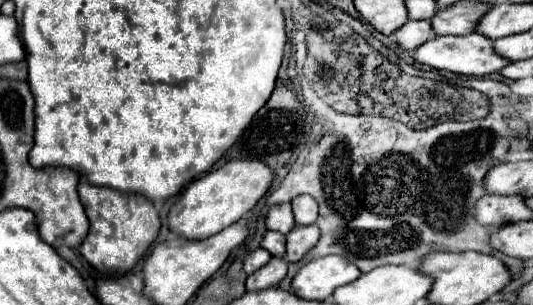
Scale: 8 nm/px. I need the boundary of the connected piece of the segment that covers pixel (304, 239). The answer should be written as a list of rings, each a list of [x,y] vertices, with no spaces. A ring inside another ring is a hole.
[[[295,225],[293,231],[289,231],[287,235],[287,261],[299,261],[303,259],[303,255],[317,245],[319,241],[319,227],[317,225],[305,225],[305,227],[299,227]]]

